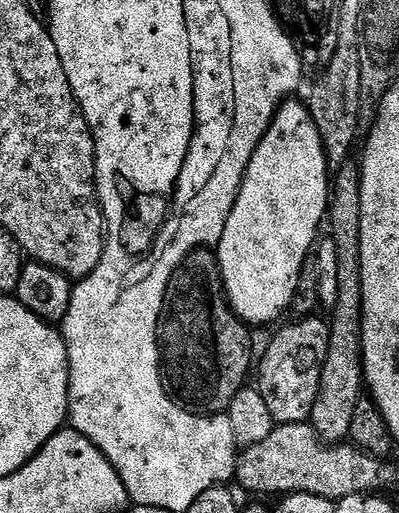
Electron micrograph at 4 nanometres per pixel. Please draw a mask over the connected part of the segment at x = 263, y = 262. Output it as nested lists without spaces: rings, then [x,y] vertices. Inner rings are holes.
[[[302,99],[284,100],[275,111],[273,122],[261,138],[257,150],[253,150],[253,158],[245,170],[233,210],[225,222],[225,234],[221,234],[217,245],[223,290],[227,293],[231,309],[244,324],[271,324],[274,320],[282,321],[282,316],[288,315],[303,263],[312,255],[320,239],[319,227],[324,227],[329,212],[331,186],[325,146],[321,142],[321,134],[317,134],[317,122],[313,122],[311,111]]]

